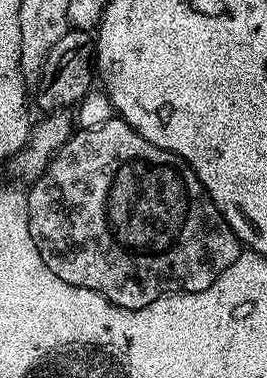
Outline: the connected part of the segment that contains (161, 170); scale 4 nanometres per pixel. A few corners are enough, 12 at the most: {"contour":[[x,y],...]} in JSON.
{"contour":[[120,117],[28,188],[39,257],[114,307],[202,291],[243,244]]}

